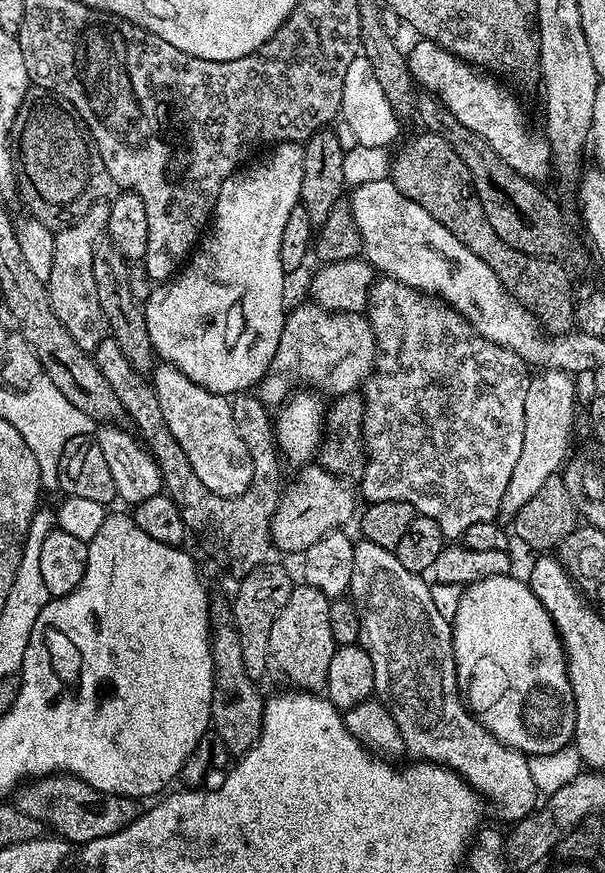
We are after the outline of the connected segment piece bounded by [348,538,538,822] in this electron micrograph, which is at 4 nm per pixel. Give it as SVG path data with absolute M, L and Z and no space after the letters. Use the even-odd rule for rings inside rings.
M363 538L357 539L355 546L354 574L350 578L348 592L350 593L352 604L358 610L358 618L360 619L359 643L366 650L366 654L370 654L370 662L374 666L375 695L378 697L380 703L386 706L386 710L390 710L390 718L394 718L394 722L398 722L398 730L402 730L402 742L404 743L405 753L417 761L440 764L443 768L449 768L457 772L477 794L487 801L491 811L493 808L502 819L508 820L507 822L515 822L526 818L530 813L535 812L538 807L538 791L534 782L534 774L530 774L530 769L527 765L529 757L518 750L514 750L510 746L506 746L498 738L494 738L494 734L490 734L490 730L486 730L486 726L482 726L477 722L475 716L468 711L462 699L460 687L456 681L456 659L454 658L454 642L452 641L453 625L449 620L442 617L441 614L438 614L438 609L434 606L434 601L431 598L429 581L425 580L421 573L406 570L406 566L402 566L402 562L398 562L398 558L393 549L374 546L374 542Z

